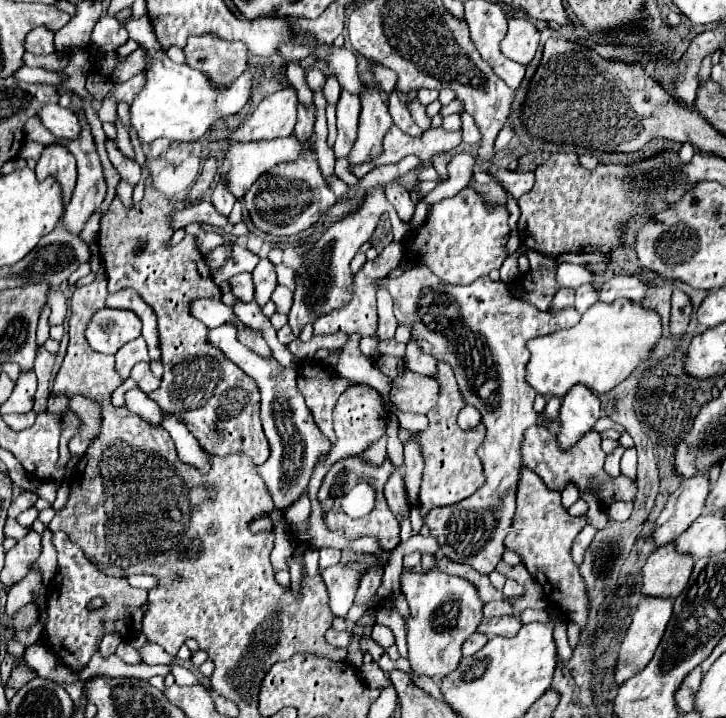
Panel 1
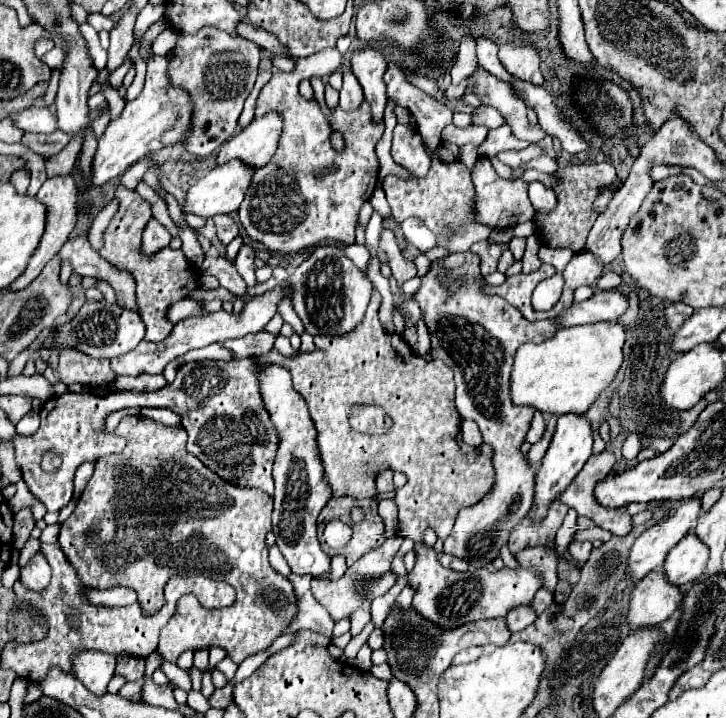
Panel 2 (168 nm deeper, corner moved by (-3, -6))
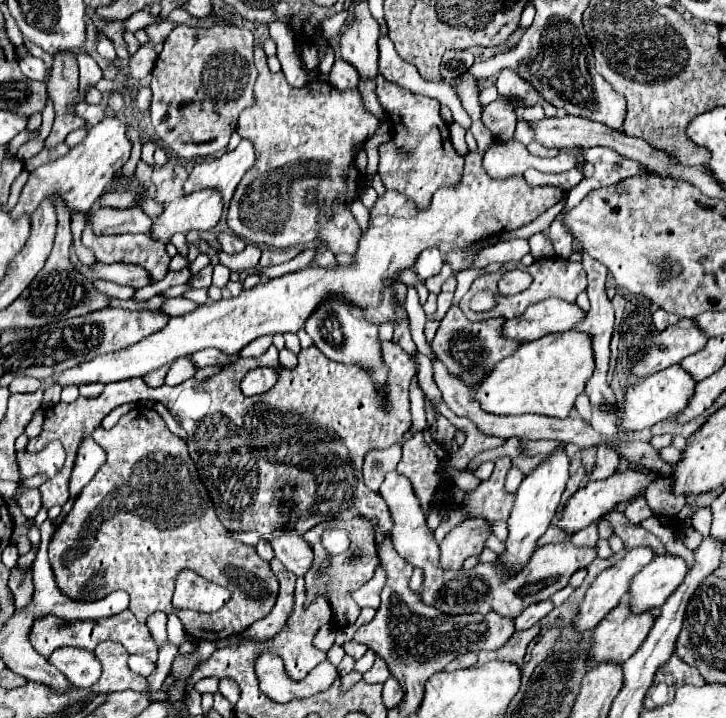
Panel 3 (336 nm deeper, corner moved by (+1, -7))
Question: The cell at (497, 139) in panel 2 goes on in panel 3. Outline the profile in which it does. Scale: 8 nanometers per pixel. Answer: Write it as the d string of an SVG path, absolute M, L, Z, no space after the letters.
M520 121L518 127L516 127L516 133L514 133L514 139L518 139L520 143L528 145L532 139L534 139L534 131L530 129L530 123L528 121Z

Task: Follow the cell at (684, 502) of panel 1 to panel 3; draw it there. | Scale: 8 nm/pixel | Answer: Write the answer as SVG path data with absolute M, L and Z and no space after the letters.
M636 547L636 549L628 549L628 553L616 563L612 565L610 569L602 571L594 583L588 587L586 595L584 595L584 601L576 613L576 617L572 619L572 625L578 633L584 633L592 627L596 627L596 623L600 623L600 619L604 619L604 615L608 615L608 611L612 611L620 599L624 597L624 591L628 589L628 579L632 579L632 575L636 575L636 571L640 571L640 567L648 565L652 561L652 551L648 551L648 547Z

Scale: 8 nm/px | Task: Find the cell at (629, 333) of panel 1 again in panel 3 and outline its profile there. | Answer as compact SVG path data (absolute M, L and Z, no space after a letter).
M576 331L552 333L532 343L522 343L514 355L496 363L494 369L476 387L472 387L472 397L486 413L492 415L536 413L566 419L592 371L592 343L588 343L586 335L578 335Z

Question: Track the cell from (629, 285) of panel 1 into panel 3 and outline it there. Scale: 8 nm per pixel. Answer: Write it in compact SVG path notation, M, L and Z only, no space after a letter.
M544 299L530 305L520 317L504 321L502 335L518 343L528 343L548 333L570 331L576 323L580 323L580 319L584 319L584 315L586 313L580 311L578 305L560 299Z

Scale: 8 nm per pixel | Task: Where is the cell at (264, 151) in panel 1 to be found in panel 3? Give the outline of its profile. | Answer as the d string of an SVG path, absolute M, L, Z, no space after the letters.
M196 191L196 195L182 195L176 201L172 201L164 213L152 223L150 235L154 241L168 243L174 233L188 233L188 231L210 231L216 227L224 211L224 205L220 203L218 191Z

